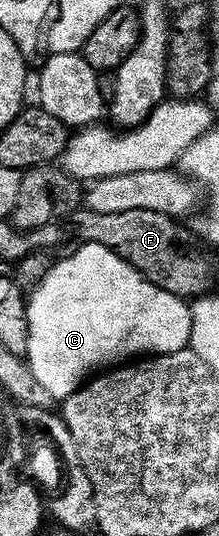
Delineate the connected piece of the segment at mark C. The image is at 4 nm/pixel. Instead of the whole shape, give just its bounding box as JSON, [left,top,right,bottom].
[23,239,193,399]

